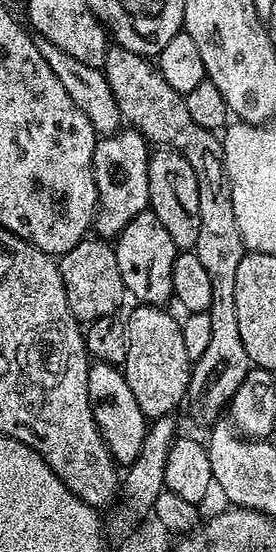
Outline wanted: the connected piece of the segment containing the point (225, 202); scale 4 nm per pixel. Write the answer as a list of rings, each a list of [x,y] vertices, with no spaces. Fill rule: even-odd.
[[[114,44],[106,51],[104,73],[112,88],[112,96],[116,96],[116,104],[120,108],[123,119],[133,129],[145,134],[151,143],[162,148],[180,152],[192,164],[192,172],[196,172],[196,180],[200,188],[200,240],[196,240],[193,253],[200,256],[200,264],[208,268],[208,277],[212,279],[212,304],[208,313],[212,316],[212,344],[204,351],[204,356],[193,363],[190,372],[190,386],[186,390],[186,402],[190,406],[190,414],[198,422],[213,424],[223,417],[229,407],[232,396],[236,396],[236,388],[244,384],[244,376],[252,368],[248,352],[244,352],[244,344],[240,341],[240,327],[236,321],[236,267],[240,265],[246,246],[240,236],[240,224],[236,224],[236,212],[232,212],[232,188],[228,184],[226,166],[222,163],[222,144],[219,135],[213,130],[200,128],[200,124],[192,121],[188,112],[186,99],[176,88],[171,88],[168,80],[160,76],[157,65],[149,57],[128,52],[122,46]]]

